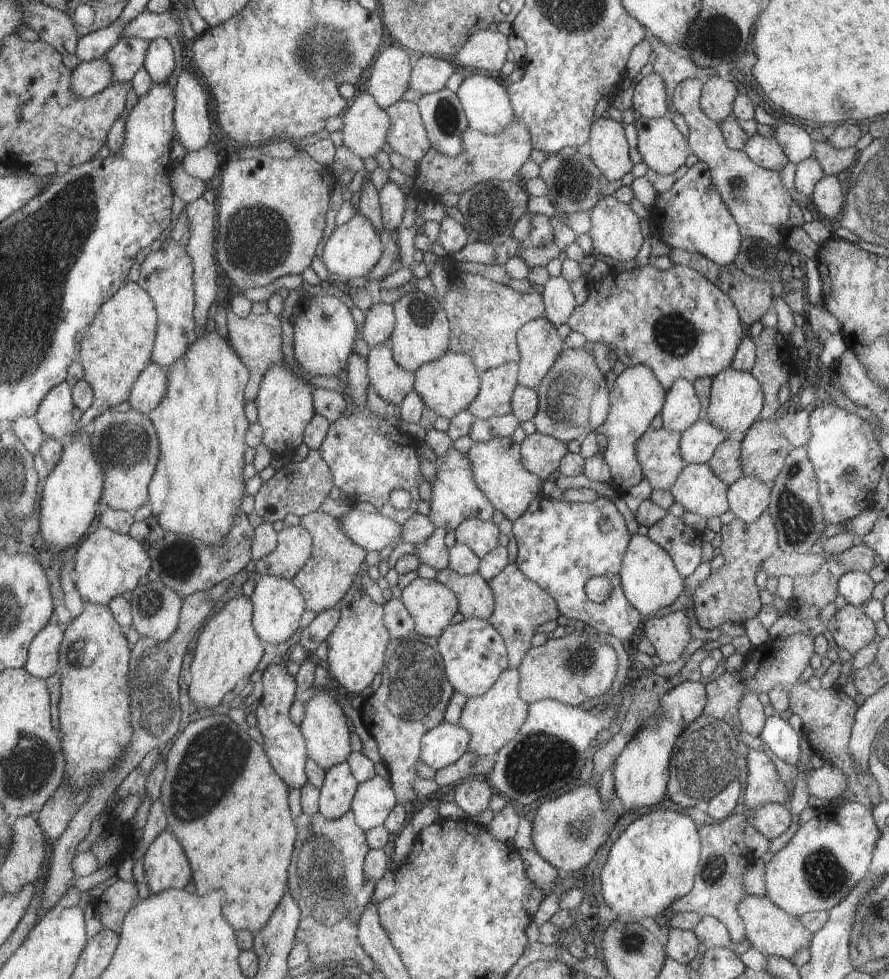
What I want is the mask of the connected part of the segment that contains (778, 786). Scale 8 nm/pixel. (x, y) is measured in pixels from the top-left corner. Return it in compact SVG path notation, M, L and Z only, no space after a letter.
M748 749L747 778L745 792L745 808L760 808L766 803L780 803L790 805L789 788L780 779L774 763L770 757L763 752Z

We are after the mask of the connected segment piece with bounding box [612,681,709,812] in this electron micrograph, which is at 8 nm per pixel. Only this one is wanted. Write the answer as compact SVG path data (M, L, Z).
M684 681L673 688L662 699L661 711L642 727L641 732L618 755L612 766L614 771L614 792L620 799L624 812L654 806L658 804L668 791L669 762L676 750L676 742L686 727L689 727L705 710L708 694L704 694L704 686L700 681Z

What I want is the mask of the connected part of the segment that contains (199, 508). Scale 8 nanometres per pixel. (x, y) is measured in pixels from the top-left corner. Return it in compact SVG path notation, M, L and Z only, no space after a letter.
M204 330L204 332L198 333L197 340L192 347L186 351L186 354L182 357L182 360L178 360L176 364L172 366L170 374L167 374L168 378L168 392L164 395L164 400L160 404L151 410L146 415L154 425L157 425L158 436L161 438L161 462L158 463L157 474L154 475L152 482L149 484L149 500L154 520L161 524L162 528L166 529L166 532L173 532L176 536L194 537L194 540L201 540L202 544L222 544L222 540L229 535L229 532L233 530L233 523L238 514L238 506L242 502L242 496L244 496L244 478L242 478L242 468L244 468L244 450L246 450L246 444L244 444L244 436L248 432L248 420L246 417L248 414L245 412L245 407L248 406L248 399L245 396L245 388L249 384L249 367L238 356L237 352L234 352L233 345L229 343L227 337L220 336L218 331L210 332L210 330Z

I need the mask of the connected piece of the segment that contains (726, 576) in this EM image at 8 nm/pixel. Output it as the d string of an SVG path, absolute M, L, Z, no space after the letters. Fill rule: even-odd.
M768 513L752 524L735 518L722 525L720 559L715 562L708 578L694 592L694 614L701 628L710 630L726 622L742 624L760 612L763 604L758 593L760 588L755 582L756 572L764 564L764 558L776 554L776 548L779 548L776 528L776 522Z

